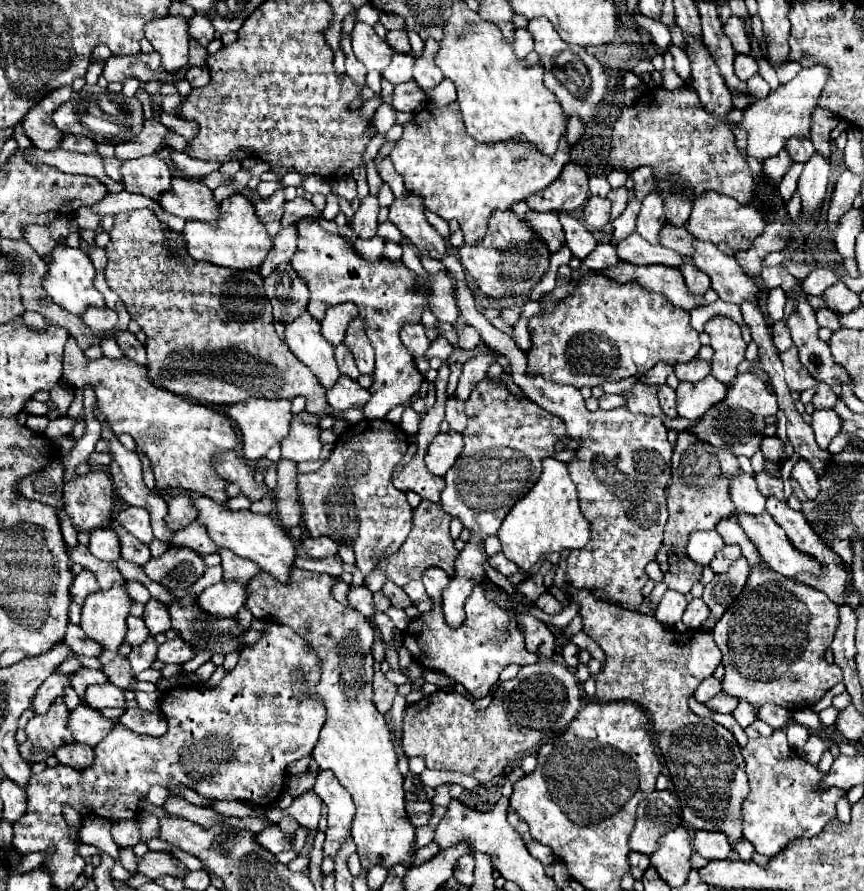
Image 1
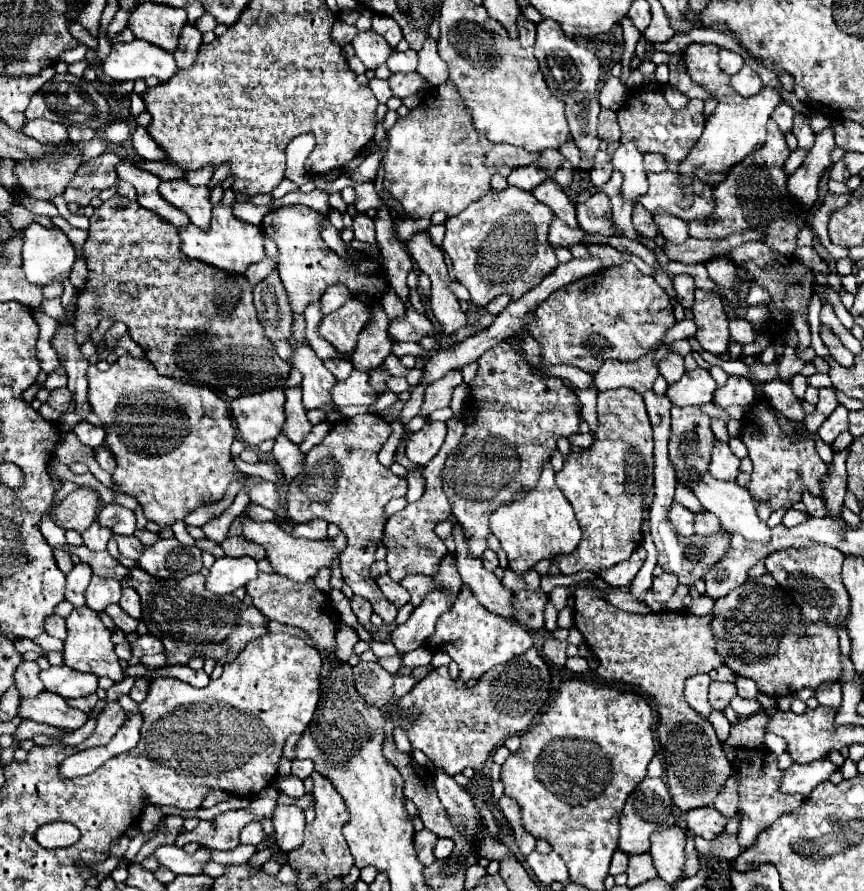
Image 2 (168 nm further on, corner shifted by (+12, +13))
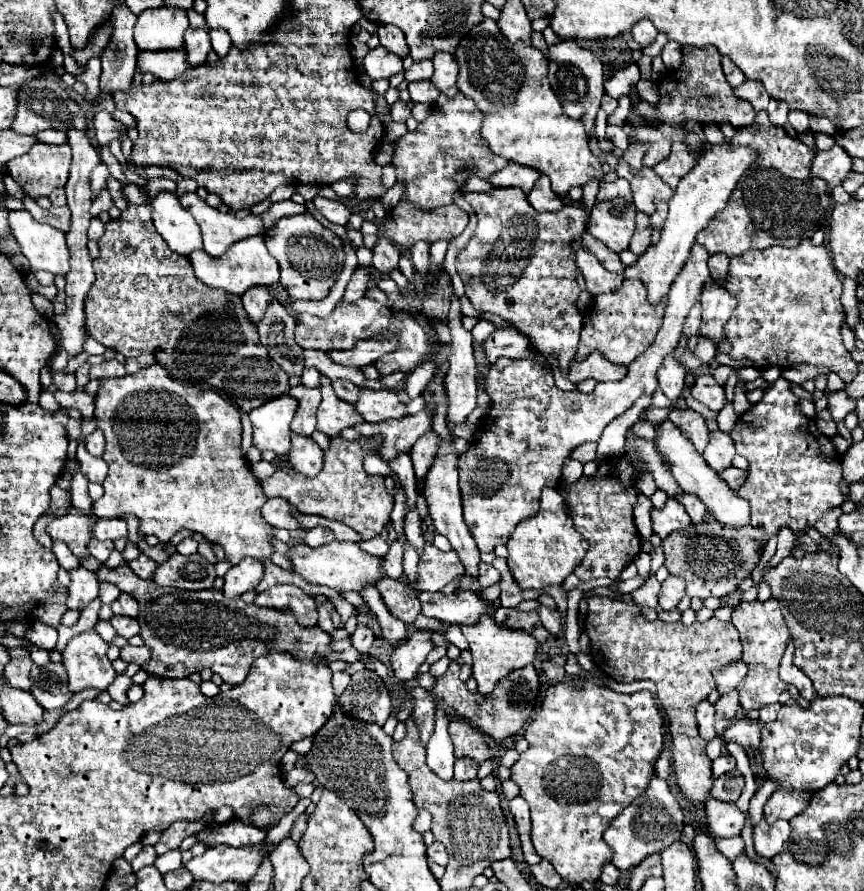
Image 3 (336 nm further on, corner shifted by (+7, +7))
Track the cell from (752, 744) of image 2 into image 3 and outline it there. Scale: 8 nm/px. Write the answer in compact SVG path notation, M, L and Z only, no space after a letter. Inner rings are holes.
M783 819L773 825L769 825L767 821L761 821L753 829L755 853L763 859L773 859L777 853L783 851L783 845L789 839L789 833L791 833L791 827L787 829L787 823Z

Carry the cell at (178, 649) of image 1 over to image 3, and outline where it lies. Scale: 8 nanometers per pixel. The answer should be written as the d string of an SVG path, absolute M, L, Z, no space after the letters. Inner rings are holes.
M125 645L121 649L121 655L119 655L125 663L137 663L137 665L143 665L145 661L149 661L149 647L141 645L141 647L133 647L133 645Z

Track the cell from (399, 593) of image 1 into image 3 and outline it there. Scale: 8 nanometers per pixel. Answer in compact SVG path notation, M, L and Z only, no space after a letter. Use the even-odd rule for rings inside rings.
M381 579L375 587L381 593L381 599L387 605L389 613L393 613L393 617L401 619L407 625L415 623L415 619L421 613L421 605L417 593L405 581Z

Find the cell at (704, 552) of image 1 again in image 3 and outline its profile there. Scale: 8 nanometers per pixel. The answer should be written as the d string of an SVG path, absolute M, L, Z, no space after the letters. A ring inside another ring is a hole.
M667 499L663 509L651 509L651 523L653 523L653 533L665 539L677 529L685 529L685 525L691 525L689 515L685 509L681 509L681 503L675 499Z

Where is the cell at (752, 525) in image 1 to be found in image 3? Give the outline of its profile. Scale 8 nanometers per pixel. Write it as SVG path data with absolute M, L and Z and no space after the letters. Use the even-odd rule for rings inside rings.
M665 419L663 423L657 425L655 443L657 443L657 451L661 453L663 461L669 463L669 469L671 469L675 481L679 483L679 487L687 493L697 493L701 497L701 501L707 505L707 511L711 511L717 517L717 521L721 521L729 527L741 527L741 525L749 523L749 503L745 499L737 497L733 493L733 489L729 489L725 485L725 481L719 479L719 475L713 473L713 469L709 469L703 455L695 451L693 443L689 439L685 439L681 435L681 431L669 419Z

